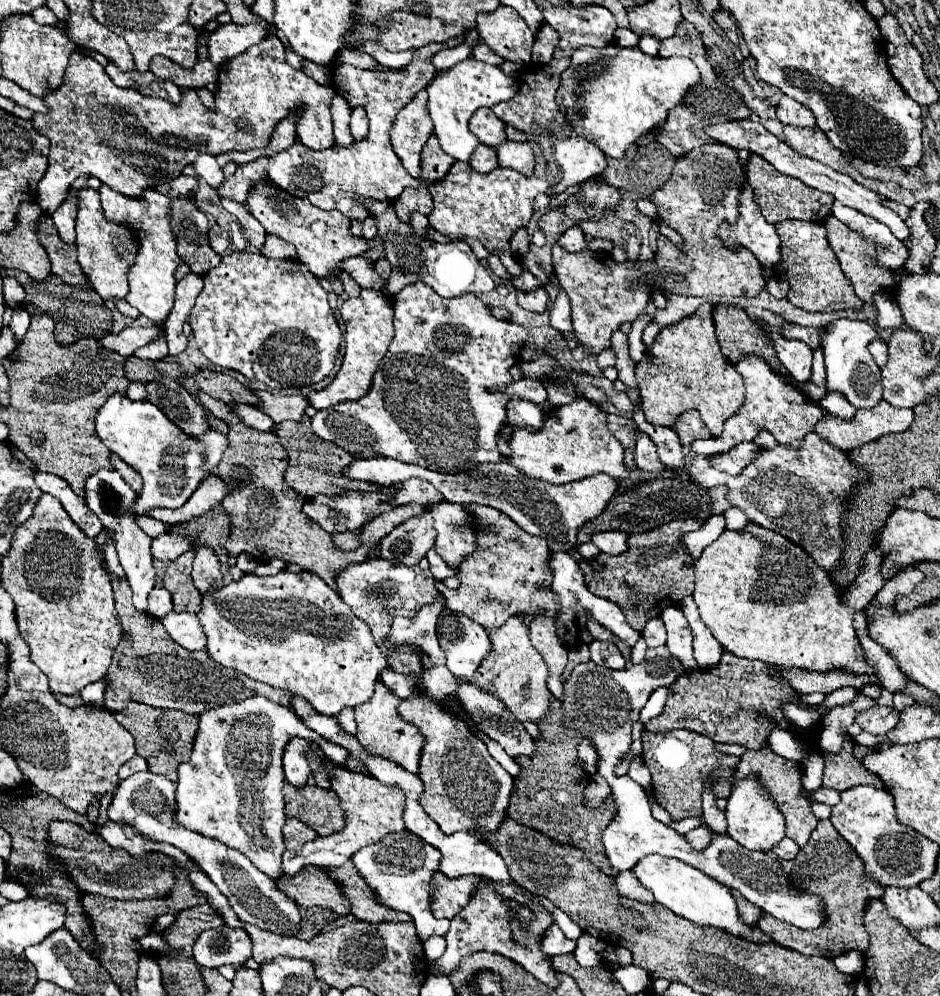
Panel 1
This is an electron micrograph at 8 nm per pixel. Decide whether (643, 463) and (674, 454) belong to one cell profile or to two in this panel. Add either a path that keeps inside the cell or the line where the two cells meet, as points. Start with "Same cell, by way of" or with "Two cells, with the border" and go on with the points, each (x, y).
Two cells, with the border (638, 431), (649, 435), (649, 438), (656, 444), (659, 458), (668, 469)

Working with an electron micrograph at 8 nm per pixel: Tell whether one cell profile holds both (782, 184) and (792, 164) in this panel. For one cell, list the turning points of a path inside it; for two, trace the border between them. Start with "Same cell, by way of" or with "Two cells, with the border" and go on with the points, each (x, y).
Two cells, with the border (751, 154), (760, 155), (780, 173), (800, 179), (801, 182), (814, 189), (829, 193), (833, 195), (835, 200)

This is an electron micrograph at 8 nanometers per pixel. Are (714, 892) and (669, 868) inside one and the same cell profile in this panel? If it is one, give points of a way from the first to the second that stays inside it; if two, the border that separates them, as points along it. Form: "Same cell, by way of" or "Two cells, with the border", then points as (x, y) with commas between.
Same cell, by way of (692, 883)

